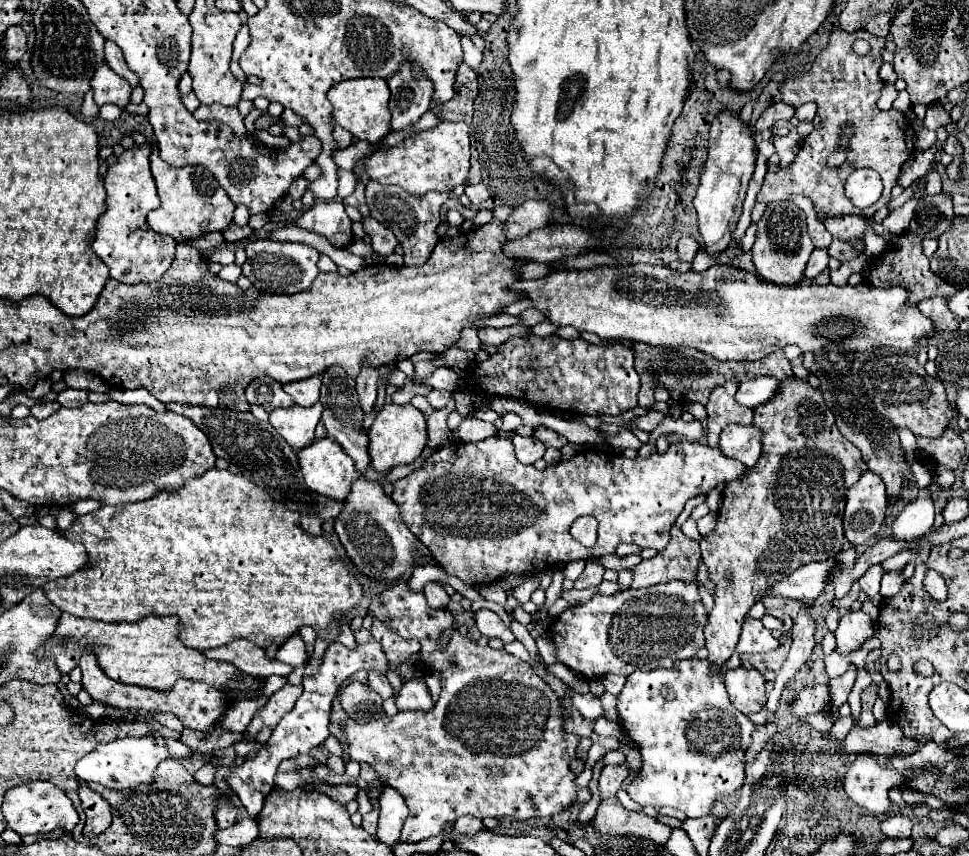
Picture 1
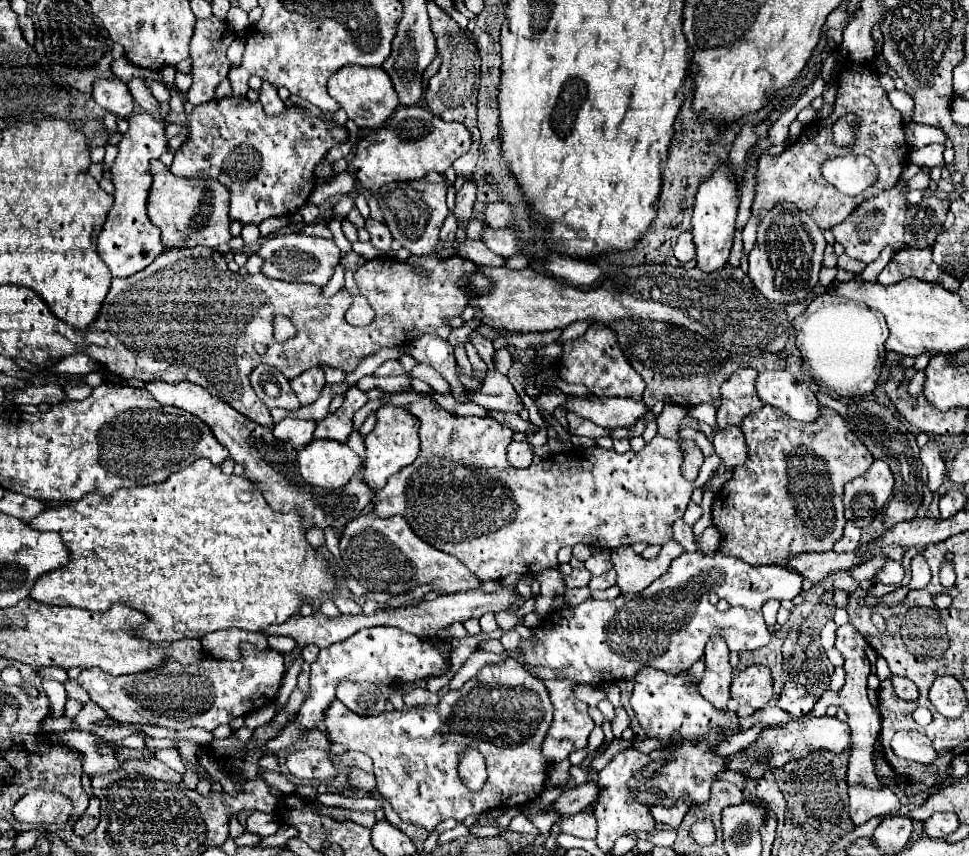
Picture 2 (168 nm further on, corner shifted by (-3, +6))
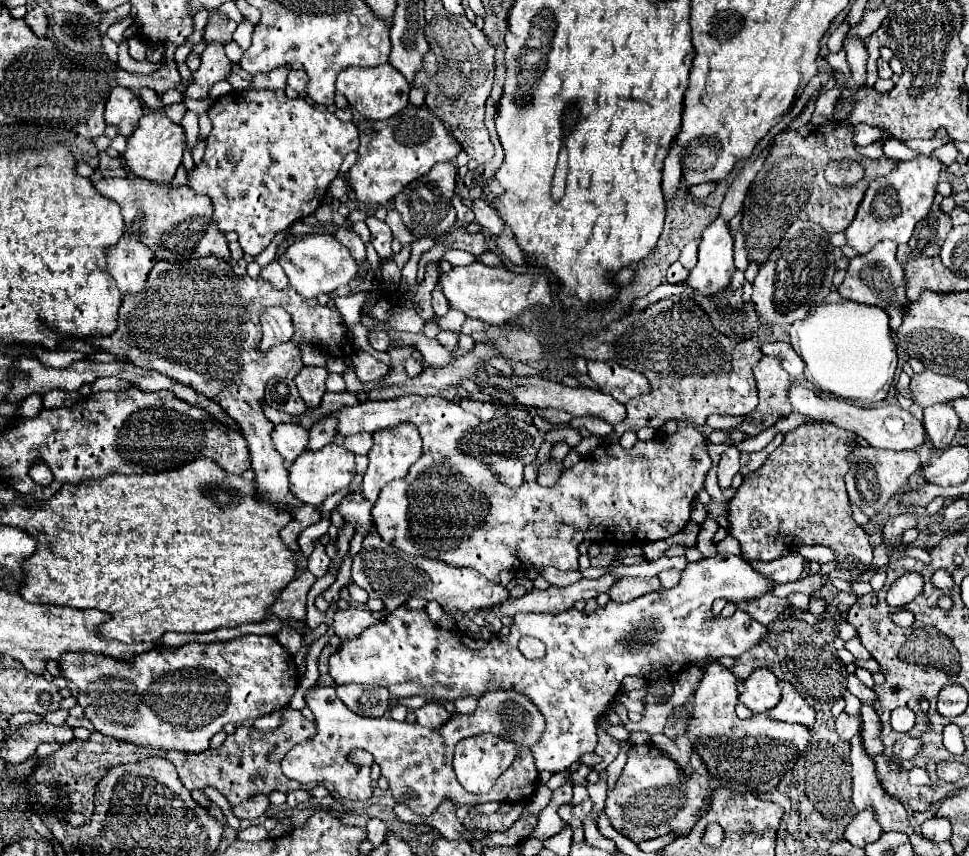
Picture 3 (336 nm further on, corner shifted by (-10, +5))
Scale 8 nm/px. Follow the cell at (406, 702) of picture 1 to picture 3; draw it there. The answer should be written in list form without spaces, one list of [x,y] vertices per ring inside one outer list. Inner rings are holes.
[[[427,702],[425,706],[417,708],[415,710],[415,718],[421,726],[441,726],[441,722],[447,722],[449,720],[449,712],[445,710],[445,706],[441,702]]]

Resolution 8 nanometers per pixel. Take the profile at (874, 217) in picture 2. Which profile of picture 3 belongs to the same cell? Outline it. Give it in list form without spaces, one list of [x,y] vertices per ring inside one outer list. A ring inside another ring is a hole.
[[[919,156],[917,160],[901,162],[901,166],[897,166],[897,172],[889,174],[889,178],[877,178],[875,182],[871,182],[865,192],[865,198],[861,200],[855,220],[845,230],[847,244],[859,254],[871,252],[871,248],[881,240],[907,244],[915,224],[921,218],[925,218],[925,214],[933,204],[939,172],[941,172],[941,162],[937,158]]]

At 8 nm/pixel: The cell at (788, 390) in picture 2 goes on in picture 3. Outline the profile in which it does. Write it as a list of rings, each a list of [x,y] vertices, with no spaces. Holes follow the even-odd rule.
[[[791,384],[787,388],[787,398],[793,406],[793,412],[799,412],[813,420],[835,424],[837,428],[843,428],[843,430],[849,430],[849,432],[865,438],[873,448],[913,450],[919,444],[923,444],[925,436],[927,436],[921,420],[917,420],[907,410],[899,408],[897,404],[887,404],[887,406],[879,406],[879,408],[863,408],[863,406],[855,406],[853,402],[845,402],[845,400],[837,400],[837,398],[821,398],[817,392],[813,392],[801,384]]]

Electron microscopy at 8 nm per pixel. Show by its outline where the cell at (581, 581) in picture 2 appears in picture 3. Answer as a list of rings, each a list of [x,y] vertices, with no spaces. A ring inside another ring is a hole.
[[[547,568],[547,570],[539,570],[539,572],[541,572],[541,576],[543,576],[549,584],[553,584],[553,586],[569,586],[569,584],[575,584],[575,582],[579,582],[579,580],[583,578],[581,572],[573,572],[573,570],[561,572],[561,570]]]

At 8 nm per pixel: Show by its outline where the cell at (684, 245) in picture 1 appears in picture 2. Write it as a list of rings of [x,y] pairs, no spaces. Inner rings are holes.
[[[686,231],[678,237],[678,243],[674,247],[674,257],[684,263],[684,261],[692,261],[694,253],[696,253],[696,249],[694,249],[694,243],[692,243],[692,233]]]

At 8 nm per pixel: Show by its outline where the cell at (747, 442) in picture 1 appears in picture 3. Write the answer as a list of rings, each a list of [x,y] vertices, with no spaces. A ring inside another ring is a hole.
[[[727,446],[727,450],[721,454],[719,470],[717,470],[717,478],[719,478],[721,488],[731,486],[733,476],[739,472],[739,454],[741,452],[737,446]]]

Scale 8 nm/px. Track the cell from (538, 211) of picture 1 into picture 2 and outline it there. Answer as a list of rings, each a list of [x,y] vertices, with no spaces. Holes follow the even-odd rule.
[[[488,203],[484,211],[484,223],[490,229],[502,229],[508,227],[510,219],[514,215],[514,207],[508,203]]]

